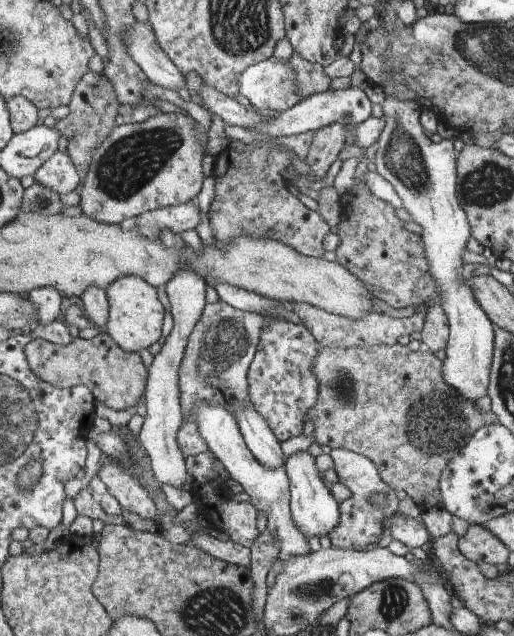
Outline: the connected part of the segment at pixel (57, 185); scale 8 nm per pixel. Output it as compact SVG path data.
M57 150L48 162L41 166L34 175L36 183L57 192L57 194L68 194L76 191L81 186L82 179L77 171L76 161L72 152L61 152Z

